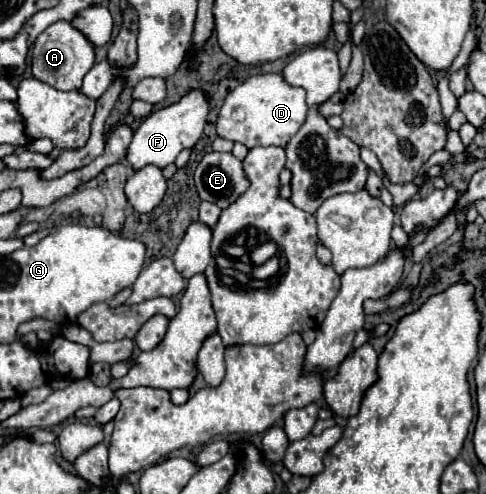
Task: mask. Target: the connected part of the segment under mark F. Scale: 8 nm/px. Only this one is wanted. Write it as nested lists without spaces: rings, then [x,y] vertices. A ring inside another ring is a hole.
[[[190,89],[180,101],[152,111],[136,129],[134,139],[128,147],[126,159],[132,163],[134,169],[140,169],[146,165],[156,165],[156,167],[164,169],[166,165],[174,163],[176,155],[182,149],[190,149],[198,143],[198,139],[204,133],[208,111],[210,111],[210,97],[202,89]]]

